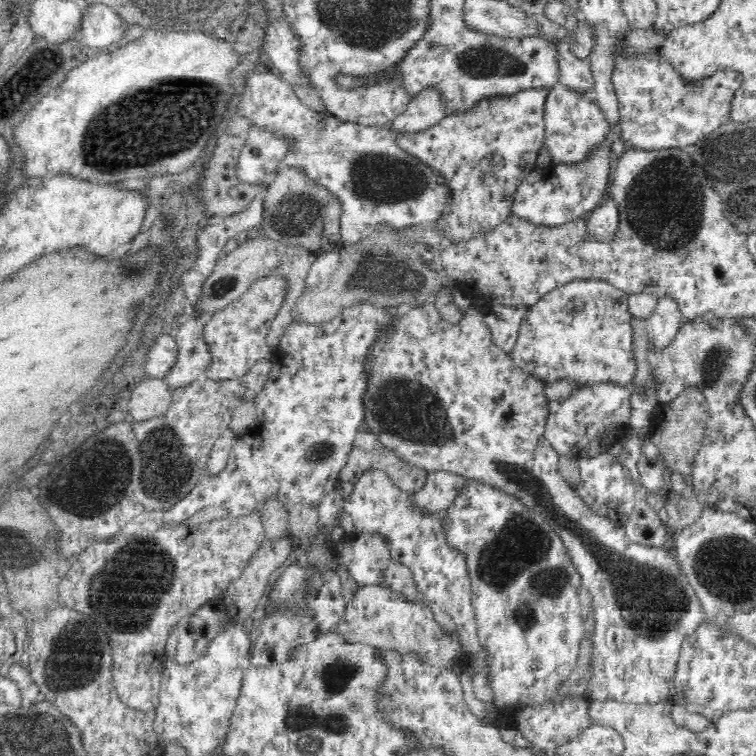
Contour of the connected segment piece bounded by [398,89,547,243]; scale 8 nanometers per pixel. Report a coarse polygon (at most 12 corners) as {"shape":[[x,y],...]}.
{"shape":[[547,89],[399,140],[438,177],[452,243],[512,215]]}

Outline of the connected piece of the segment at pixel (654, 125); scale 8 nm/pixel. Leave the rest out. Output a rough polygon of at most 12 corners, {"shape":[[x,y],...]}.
{"shape":[[620,52],[628,147],[691,150],[724,131],[742,73],[686,88],[661,54]]}

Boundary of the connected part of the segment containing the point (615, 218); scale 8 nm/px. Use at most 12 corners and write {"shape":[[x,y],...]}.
{"shape":[[604,199],[584,219],[592,239],[613,238],[619,210]]}

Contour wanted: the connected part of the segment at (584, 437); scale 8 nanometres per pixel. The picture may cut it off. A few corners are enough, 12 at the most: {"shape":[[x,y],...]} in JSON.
{"shape":[[585,383],[548,401],[559,453],[613,452],[631,427],[631,385]]}

